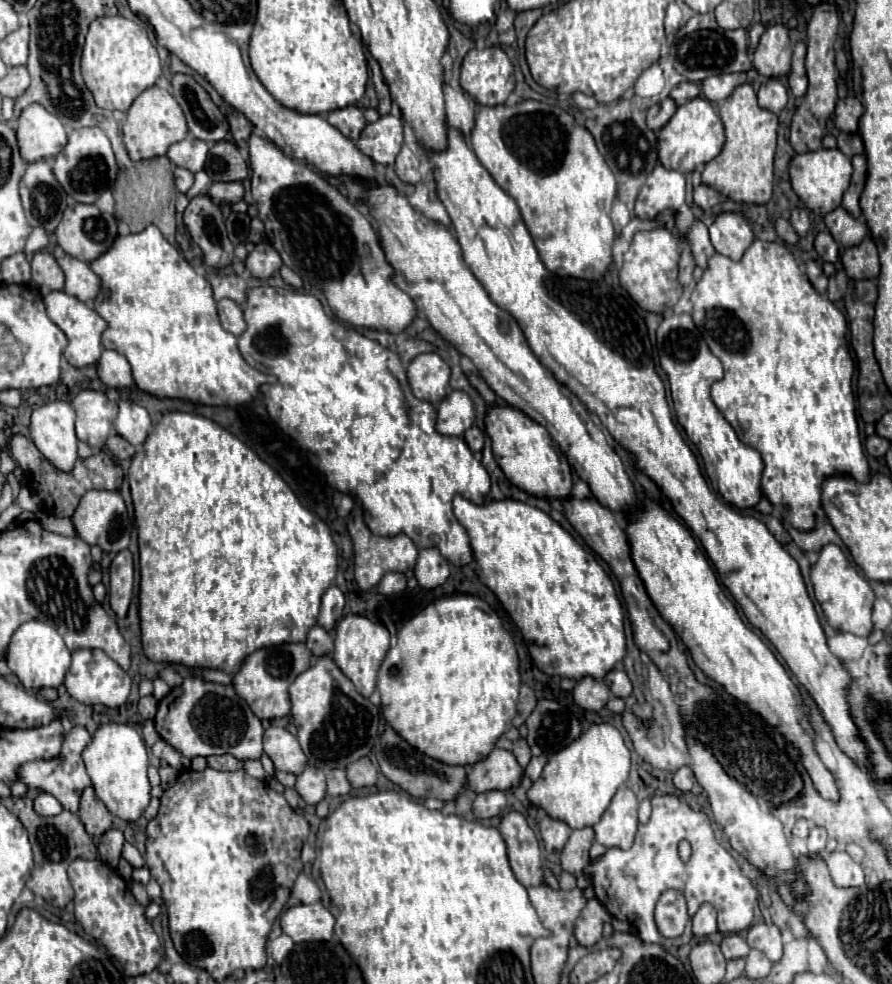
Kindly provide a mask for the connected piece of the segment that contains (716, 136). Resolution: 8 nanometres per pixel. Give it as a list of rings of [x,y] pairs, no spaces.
[[[694,98],[678,106],[676,114],[658,134],[658,158],[664,168],[688,174],[698,166],[710,162],[720,154],[724,146],[724,128],[720,116],[714,112],[706,98]]]

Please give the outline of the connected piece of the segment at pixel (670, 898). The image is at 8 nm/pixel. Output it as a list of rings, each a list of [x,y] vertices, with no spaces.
[[[666,890],[656,904],[658,930],[668,938],[676,938],[684,932],[686,922],[688,922],[686,900],[682,900],[680,892]]]

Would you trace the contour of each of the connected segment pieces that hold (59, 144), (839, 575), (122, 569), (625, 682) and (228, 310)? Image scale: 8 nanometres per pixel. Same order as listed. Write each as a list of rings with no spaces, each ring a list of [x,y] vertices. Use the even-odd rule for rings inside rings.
[[[30,104],[18,118],[18,146],[26,162],[50,160],[68,142],[62,122],[40,104]]]
[[[828,544],[820,552],[820,560],[812,566],[812,586],[814,596],[822,606],[828,624],[842,632],[852,632],[856,636],[868,636],[872,632],[872,606],[874,592],[864,576],[848,562],[844,552],[836,544]]]
[[[122,550],[114,556],[110,564],[110,588],[108,598],[110,606],[118,618],[124,618],[132,598],[132,584],[134,584],[134,566],[130,550]]]
[[[620,668],[608,672],[606,678],[604,678],[604,682],[606,682],[608,688],[612,690],[612,694],[618,696],[618,698],[628,698],[630,692],[632,692],[632,684],[630,684],[626,672],[620,670]]]
[[[220,300],[218,302],[218,316],[220,322],[224,326],[224,330],[228,330],[234,336],[240,336],[246,330],[246,322],[242,318],[242,308],[234,302],[234,300]]]

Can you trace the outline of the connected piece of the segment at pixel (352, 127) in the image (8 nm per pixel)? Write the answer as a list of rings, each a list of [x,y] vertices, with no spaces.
[[[346,106],[346,108],[332,110],[332,112],[328,112],[326,120],[332,126],[336,126],[352,142],[358,140],[362,128],[366,126],[366,118],[364,118],[364,114],[362,114],[362,110],[358,106]]]

